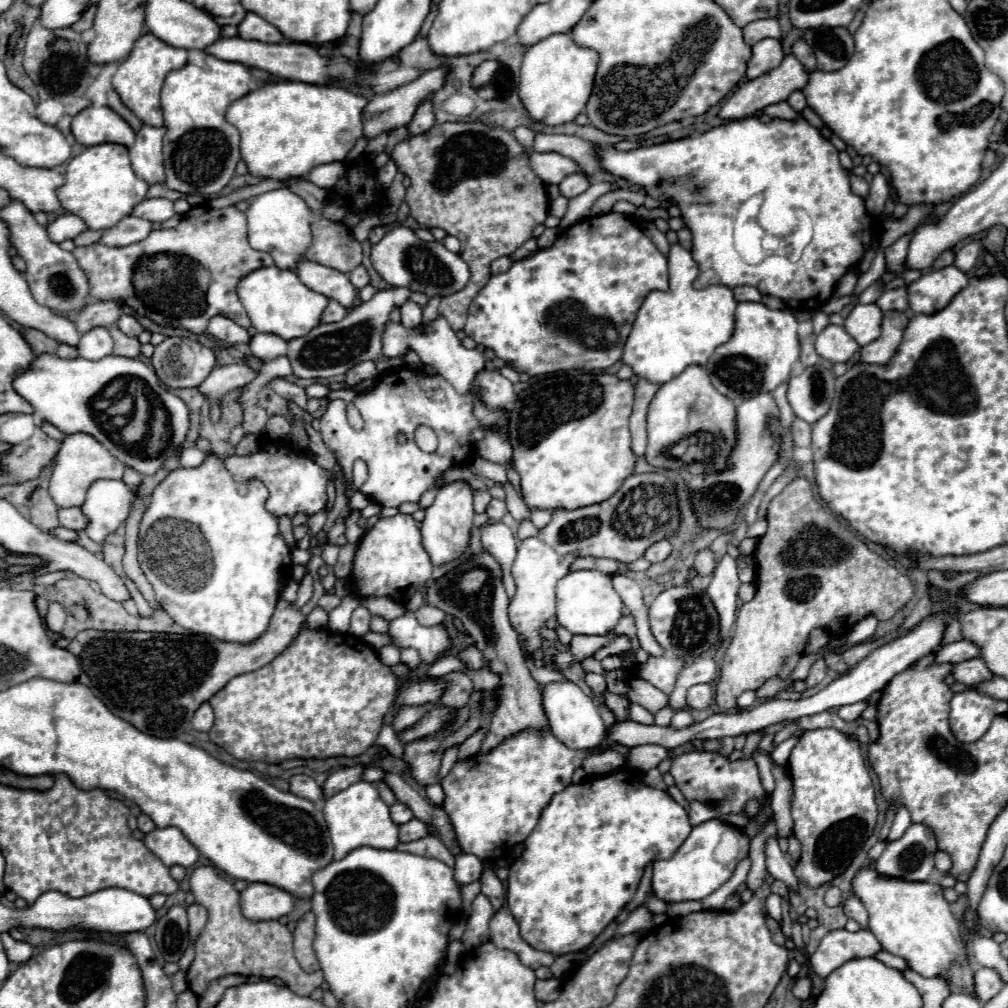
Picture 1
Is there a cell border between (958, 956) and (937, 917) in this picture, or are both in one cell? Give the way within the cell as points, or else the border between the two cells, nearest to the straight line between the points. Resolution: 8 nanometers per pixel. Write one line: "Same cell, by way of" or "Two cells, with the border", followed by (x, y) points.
Same cell, by way of (949, 937)

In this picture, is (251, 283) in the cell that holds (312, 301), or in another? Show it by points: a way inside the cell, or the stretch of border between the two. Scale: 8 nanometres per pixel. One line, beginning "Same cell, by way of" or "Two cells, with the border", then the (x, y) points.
Same cell, by way of (264, 290)

